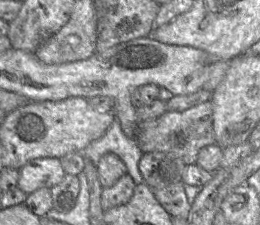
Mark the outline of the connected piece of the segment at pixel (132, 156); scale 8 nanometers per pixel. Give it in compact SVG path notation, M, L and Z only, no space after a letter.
M115 119L100 138L92 141L82 152L85 159L97 166L100 158L106 153L120 157L127 168L127 173L136 185L143 182L138 164L143 155L135 138L128 137L122 131L120 122Z

